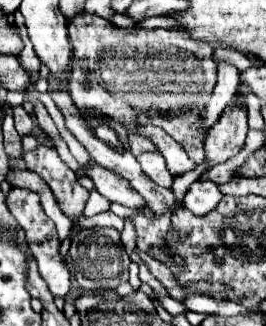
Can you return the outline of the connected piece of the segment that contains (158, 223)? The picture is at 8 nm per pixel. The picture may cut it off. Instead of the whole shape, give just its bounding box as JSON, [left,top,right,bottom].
[131,207,172,250]

